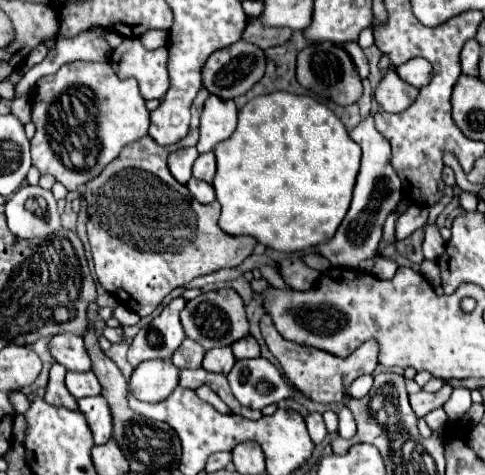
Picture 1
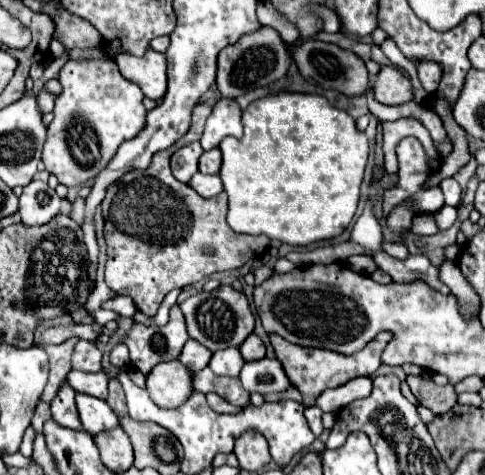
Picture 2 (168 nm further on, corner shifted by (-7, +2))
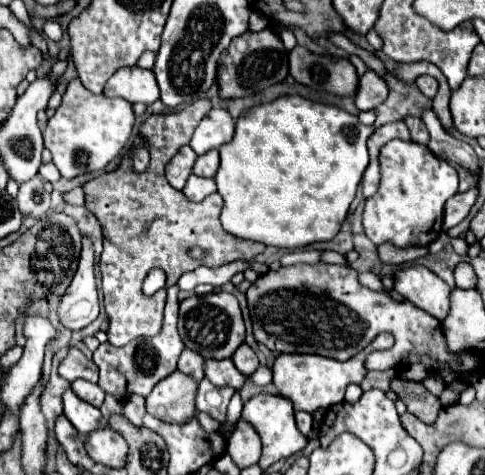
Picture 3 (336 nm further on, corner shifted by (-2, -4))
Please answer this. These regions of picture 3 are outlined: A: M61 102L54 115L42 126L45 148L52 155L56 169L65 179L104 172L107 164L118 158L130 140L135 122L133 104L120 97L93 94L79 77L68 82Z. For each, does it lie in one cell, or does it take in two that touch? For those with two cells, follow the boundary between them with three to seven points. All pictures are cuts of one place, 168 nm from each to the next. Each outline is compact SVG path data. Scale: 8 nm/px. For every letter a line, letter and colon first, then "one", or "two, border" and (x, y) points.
A: one

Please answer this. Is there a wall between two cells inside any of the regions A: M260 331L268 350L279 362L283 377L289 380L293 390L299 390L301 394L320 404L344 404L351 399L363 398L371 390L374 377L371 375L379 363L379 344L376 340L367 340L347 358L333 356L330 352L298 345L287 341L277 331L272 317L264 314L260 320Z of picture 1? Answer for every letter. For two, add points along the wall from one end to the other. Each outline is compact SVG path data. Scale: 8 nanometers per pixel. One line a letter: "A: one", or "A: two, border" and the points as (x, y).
A: two, border (370, 375), (361, 375), (347, 389), (346, 392), (350, 397)

